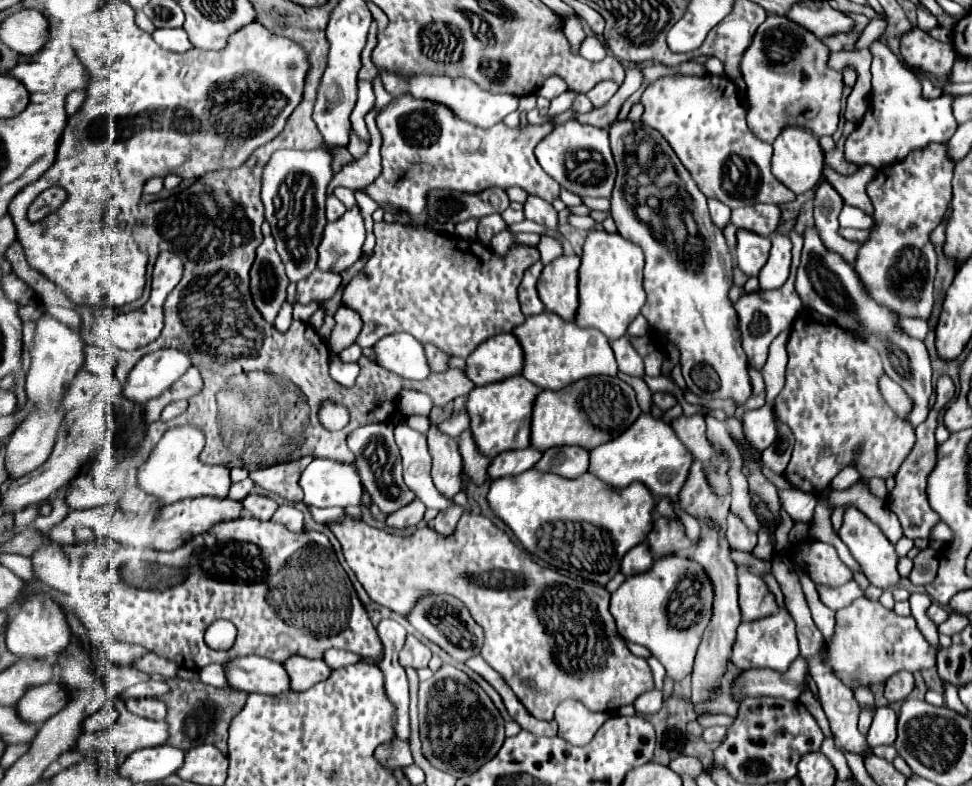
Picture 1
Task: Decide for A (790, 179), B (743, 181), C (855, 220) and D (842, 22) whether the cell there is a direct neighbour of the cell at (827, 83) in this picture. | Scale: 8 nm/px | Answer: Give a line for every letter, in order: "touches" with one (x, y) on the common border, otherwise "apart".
A: touches (777, 135)
B: touches (753, 132)
C: apart
D: touches (803, 27)

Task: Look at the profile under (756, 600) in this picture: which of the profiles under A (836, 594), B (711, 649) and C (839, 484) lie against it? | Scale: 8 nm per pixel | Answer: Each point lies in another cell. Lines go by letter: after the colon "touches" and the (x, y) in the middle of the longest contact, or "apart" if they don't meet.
A: apart
B: touches (737, 596)
C: apart

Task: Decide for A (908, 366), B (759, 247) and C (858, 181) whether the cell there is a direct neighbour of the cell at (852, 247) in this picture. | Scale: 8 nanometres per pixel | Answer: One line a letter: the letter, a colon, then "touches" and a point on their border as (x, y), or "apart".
A: touches (830, 248)
B: apart
C: touches (835, 190)

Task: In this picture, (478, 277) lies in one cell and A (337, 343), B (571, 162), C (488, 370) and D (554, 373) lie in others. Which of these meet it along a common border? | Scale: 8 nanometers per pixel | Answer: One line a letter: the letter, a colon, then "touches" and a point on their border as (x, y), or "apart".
A: touches (359, 316)
B: apart
C: touches (486, 340)
D: touches (518, 324)

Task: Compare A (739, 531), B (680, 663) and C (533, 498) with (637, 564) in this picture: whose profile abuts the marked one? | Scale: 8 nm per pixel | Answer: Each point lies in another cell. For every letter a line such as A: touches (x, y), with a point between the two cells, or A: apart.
A: apart
B: touches (642, 572)
C: touches (627, 552)

